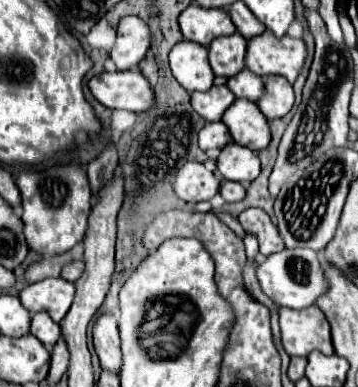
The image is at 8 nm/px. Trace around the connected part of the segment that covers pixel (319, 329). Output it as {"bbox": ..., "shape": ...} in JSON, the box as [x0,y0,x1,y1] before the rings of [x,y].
{"bbox":[279,305,335,357],"shape":[[[317,305],[301,311],[283,307],[279,311],[279,325],[283,347],[289,355],[307,357],[311,351],[321,351],[323,355],[335,353],[329,321]]]}

